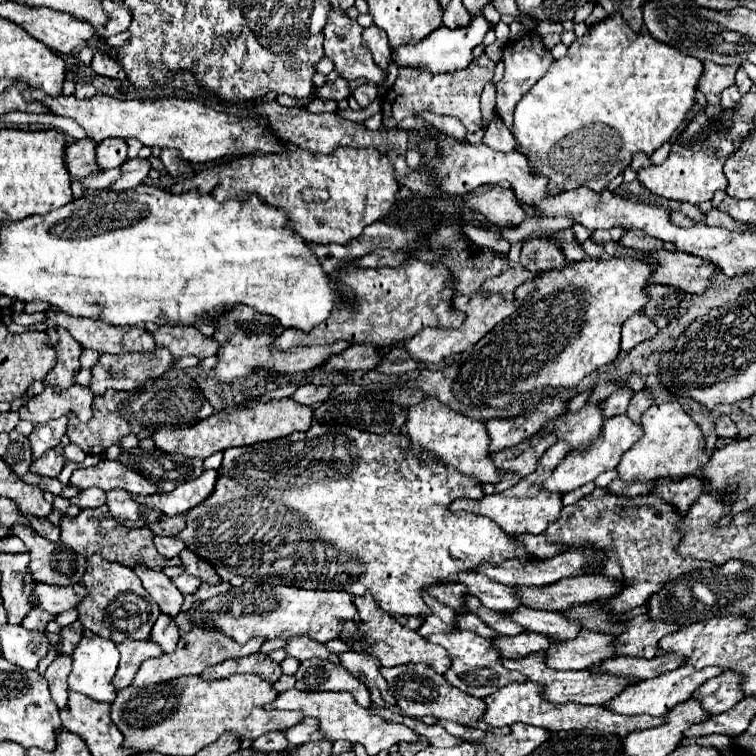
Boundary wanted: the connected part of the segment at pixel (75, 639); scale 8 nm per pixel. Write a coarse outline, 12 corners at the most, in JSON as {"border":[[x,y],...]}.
{"border":[[82,624],[64,626],[58,632],[60,644],[50,646],[58,654],[70,656],[82,638]]}

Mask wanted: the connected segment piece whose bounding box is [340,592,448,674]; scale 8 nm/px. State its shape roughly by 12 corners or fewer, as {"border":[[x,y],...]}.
{"border":[[370,592],[354,596],[360,622],[340,640],[382,666],[426,662],[448,668],[444,648],[384,612]]}

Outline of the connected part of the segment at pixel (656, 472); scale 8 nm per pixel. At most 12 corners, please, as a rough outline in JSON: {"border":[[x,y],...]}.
{"border":[[654,404],[616,466],[624,482],[696,474],[708,460],[680,404]]}

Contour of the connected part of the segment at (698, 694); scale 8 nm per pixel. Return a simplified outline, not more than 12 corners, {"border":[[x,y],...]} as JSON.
{"border":[[726,672],[704,682],[692,696],[708,714],[742,700],[740,678]]}

